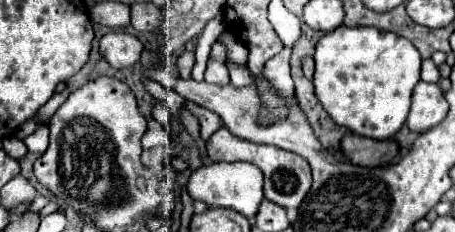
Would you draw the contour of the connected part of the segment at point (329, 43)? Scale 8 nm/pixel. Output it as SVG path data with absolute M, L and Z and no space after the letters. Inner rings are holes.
M340 25L318 41L314 61L314 93L322 103L324 111L334 119L334 123L370 139L392 139L406 123L410 111L410 97L420 81L420 53L414 49L414 45L410 45L410 41L374 27Z

